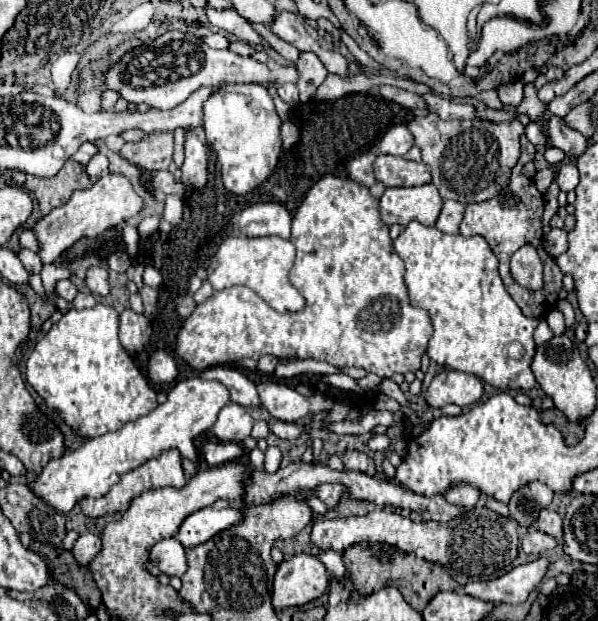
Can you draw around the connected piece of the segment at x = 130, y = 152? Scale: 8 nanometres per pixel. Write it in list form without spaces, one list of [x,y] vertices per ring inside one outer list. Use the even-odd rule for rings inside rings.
[[[154,131],[136,143],[124,143],[120,157],[146,171],[168,169],[174,153],[174,131]]]

